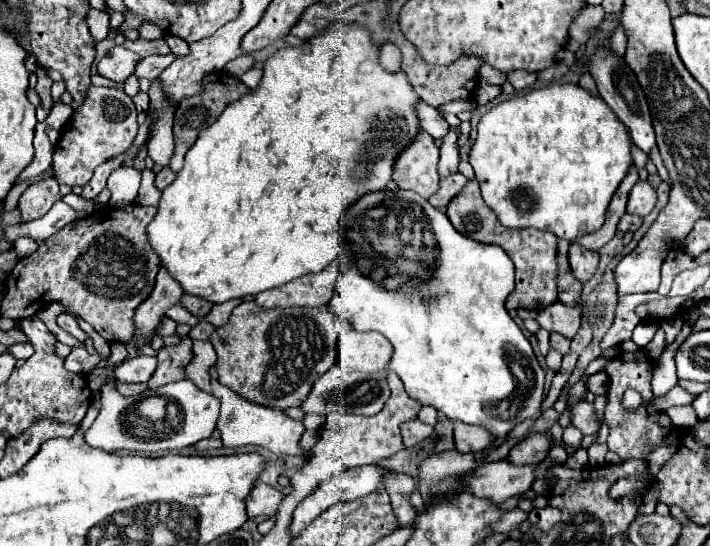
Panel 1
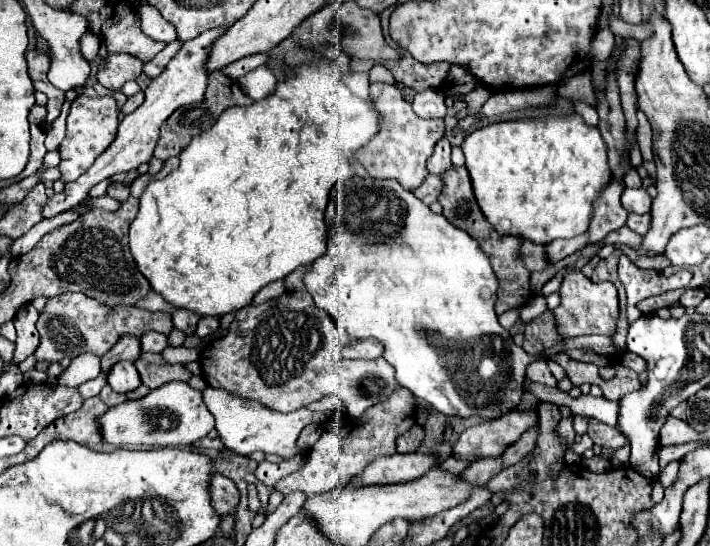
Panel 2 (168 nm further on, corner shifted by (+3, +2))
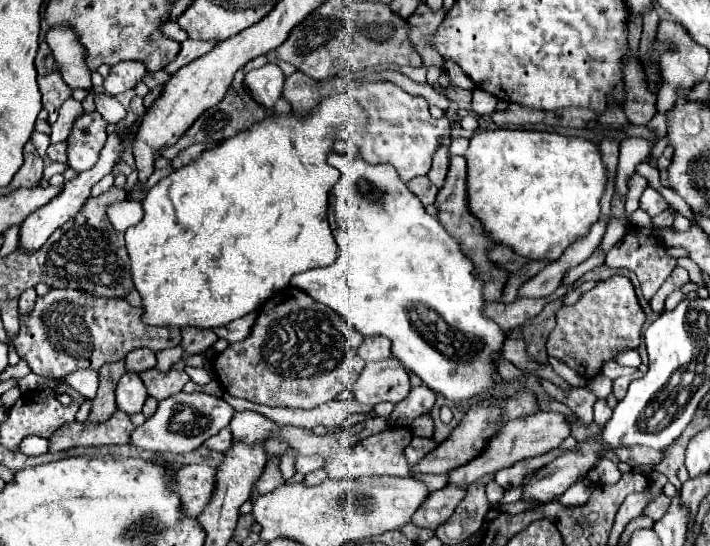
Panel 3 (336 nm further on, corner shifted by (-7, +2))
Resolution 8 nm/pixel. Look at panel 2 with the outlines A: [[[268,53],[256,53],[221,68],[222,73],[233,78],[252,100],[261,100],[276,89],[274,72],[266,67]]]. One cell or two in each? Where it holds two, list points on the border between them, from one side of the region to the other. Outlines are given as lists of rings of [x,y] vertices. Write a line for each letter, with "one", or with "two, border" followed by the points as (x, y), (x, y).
A: two, border (264, 65), (261, 64), (254, 67), (236, 80)

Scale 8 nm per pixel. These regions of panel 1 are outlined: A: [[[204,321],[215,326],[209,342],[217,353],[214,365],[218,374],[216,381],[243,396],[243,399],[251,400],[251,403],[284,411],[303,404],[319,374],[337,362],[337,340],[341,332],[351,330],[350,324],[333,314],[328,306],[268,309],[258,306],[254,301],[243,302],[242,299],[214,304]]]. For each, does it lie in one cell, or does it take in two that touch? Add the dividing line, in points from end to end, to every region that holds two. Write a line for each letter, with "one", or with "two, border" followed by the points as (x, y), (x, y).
A: two, border (241, 300), (230, 312), (226, 322), (215, 329)

